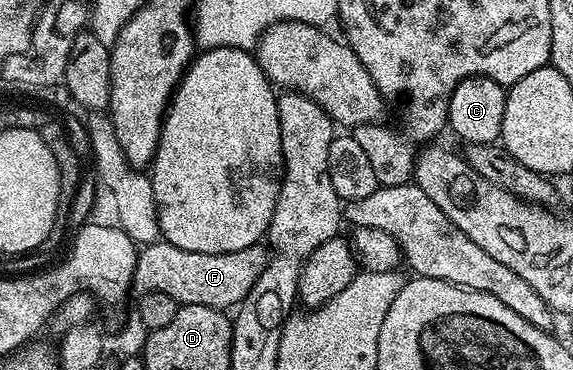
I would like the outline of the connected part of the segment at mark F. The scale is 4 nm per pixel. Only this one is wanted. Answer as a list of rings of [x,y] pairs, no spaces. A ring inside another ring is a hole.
[[[160,238],[139,248],[133,288],[136,293],[139,291],[140,297],[160,292],[169,294],[169,298],[181,306],[192,304],[231,310],[246,298],[249,290],[253,290],[253,282],[261,278],[268,261],[269,248],[263,242],[225,254],[197,254],[193,250],[181,250],[181,246],[173,246]]]

